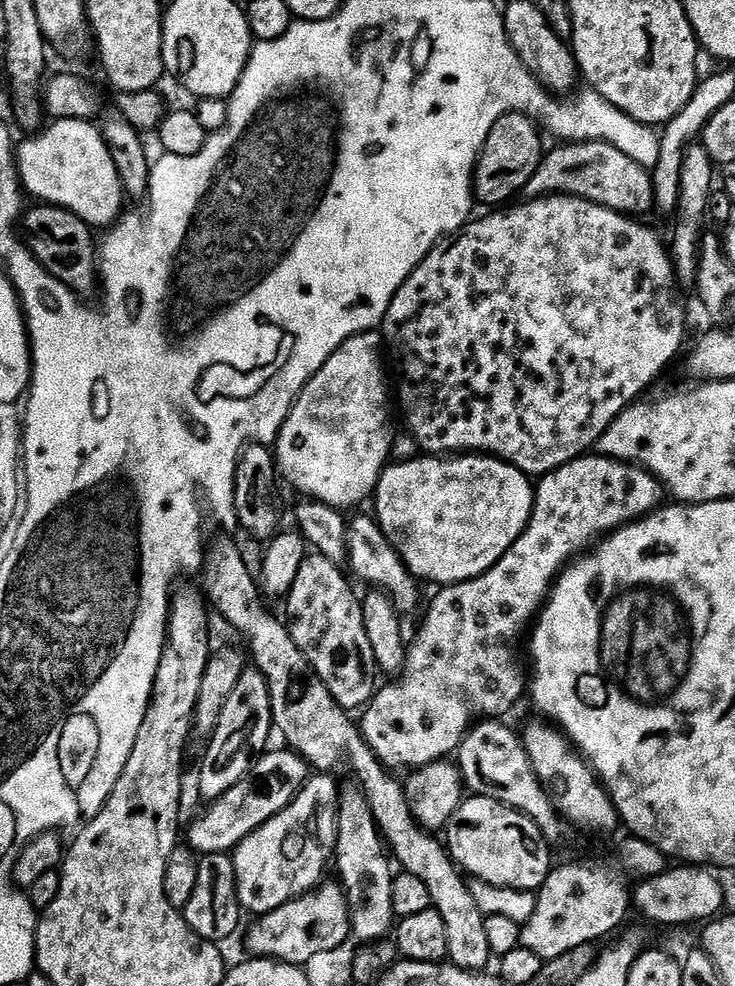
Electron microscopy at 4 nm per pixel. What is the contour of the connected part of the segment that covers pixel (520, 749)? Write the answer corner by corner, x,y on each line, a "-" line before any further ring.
480,722
465,732
454,753
460,779
471,795
485,796
517,812
532,814
536,808
536,791
539,793
542,785
528,763
521,737
500,723
504,722

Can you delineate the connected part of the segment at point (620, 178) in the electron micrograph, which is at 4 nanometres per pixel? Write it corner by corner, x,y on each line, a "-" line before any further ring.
584,143
588,144
568,144
565,148
554,149
549,156
547,153
527,177
527,195
532,198
576,196
579,200
588,200
591,204
621,214
636,214
632,212
638,211
647,200
649,203
654,189
649,183
650,178
645,165
634,162
610,143

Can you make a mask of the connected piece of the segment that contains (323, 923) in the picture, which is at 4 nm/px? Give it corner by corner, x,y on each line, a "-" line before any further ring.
335,883
326,884
253,919
256,921
248,932
249,953
256,958
305,966
315,955
342,946
350,936
348,902

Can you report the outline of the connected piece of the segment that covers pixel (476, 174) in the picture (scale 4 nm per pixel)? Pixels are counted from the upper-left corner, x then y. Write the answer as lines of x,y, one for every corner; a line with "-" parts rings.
509,110
497,118
494,126
487,128
488,133
480,148
480,155
476,157
472,174
472,195
479,203
480,200
484,204
498,203
504,191
541,159
540,136
535,127
537,125
524,113

